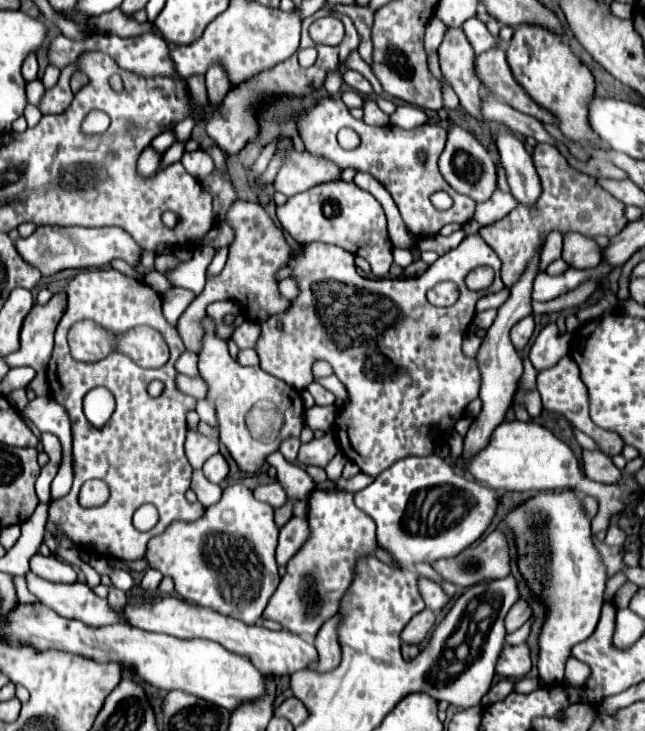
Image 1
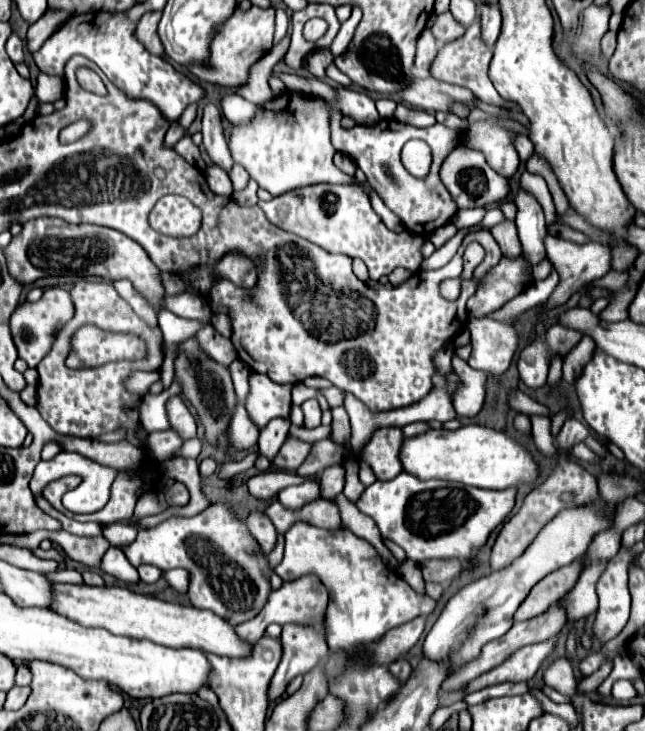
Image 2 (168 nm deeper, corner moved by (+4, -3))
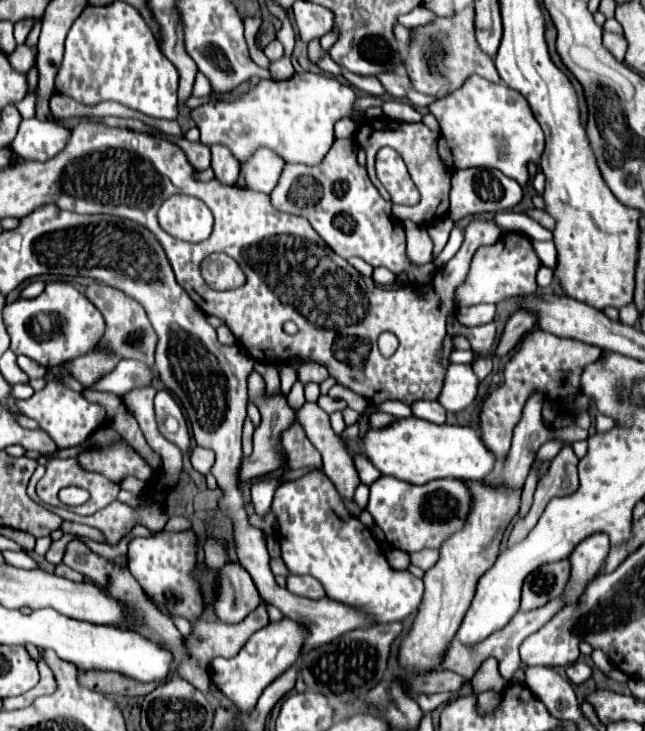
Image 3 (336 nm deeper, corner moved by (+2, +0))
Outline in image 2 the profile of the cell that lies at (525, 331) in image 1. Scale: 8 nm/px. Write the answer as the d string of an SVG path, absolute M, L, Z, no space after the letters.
M491 318L469 320L473 352L469 366L483 372L505 372L517 350L517 330L513 324Z

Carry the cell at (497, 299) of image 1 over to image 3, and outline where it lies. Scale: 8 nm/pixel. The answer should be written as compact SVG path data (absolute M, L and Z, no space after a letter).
M503 233L497 243L483 245L475 251L467 279L455 289L457 309L471 307L477 303L497 303L505 297L529 295L537 291L535 273L541 267L541 261L531 245L531 239L525 233Z

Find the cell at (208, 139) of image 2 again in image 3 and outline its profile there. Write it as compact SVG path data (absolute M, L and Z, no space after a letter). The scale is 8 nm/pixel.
M223 145L211 147L211 169L215 171L215 179L221 185L237 185L239 177L239 161L231 155L231 151Z

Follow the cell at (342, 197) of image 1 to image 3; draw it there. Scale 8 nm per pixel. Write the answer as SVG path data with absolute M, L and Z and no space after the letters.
M355 137L335 139L327 155L319 165L291 163L285 165L279 185L271 193L271 203L285 213L303 215L319 237L343 259L353 255L365 259L373 267L387 267L393 273L405 271L413 285L423 285L435 275L433 265L411 265L405 257L405 231L403 223L391 213L387 203L375 185L371 183L365 167L357 163Z

